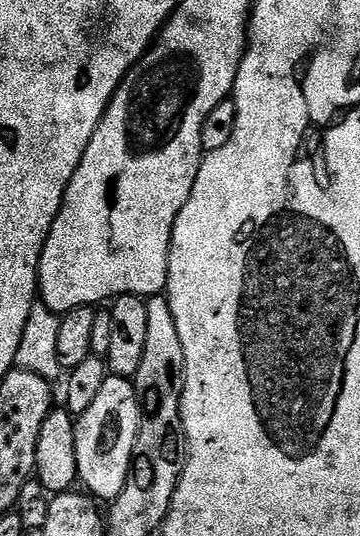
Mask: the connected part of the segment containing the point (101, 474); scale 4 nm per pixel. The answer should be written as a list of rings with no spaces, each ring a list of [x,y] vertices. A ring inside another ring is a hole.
[[[108,376],[97,400],[93,400],[91,407],[78,415],[75,424],[77,468],[79,482],[88,495],[99,500],[114,500],[125,488],[131,471],[133,444],[139,431],[140,413],[134,381],[130,378]]]

